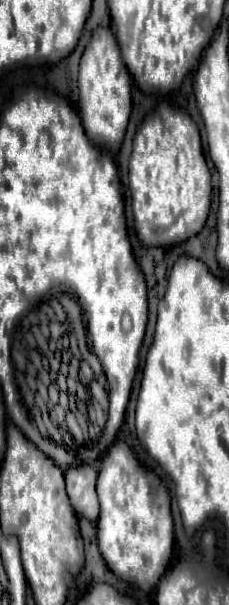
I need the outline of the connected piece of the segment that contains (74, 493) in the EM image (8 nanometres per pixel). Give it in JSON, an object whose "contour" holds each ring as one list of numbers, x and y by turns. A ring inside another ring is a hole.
{"contour":[[73,466,65,472,67,494,77,516,87,518,89,522,97,522,99,518,99,500,95,492,97,484,97,468,93,466]]}

